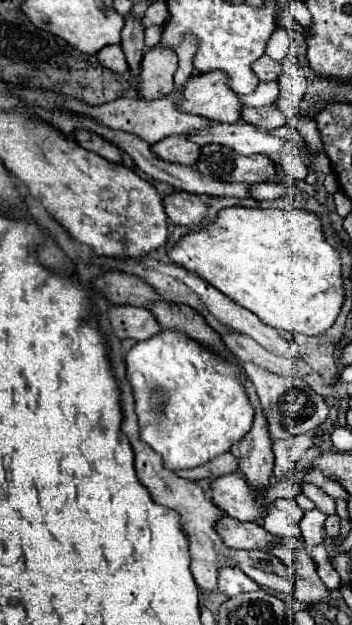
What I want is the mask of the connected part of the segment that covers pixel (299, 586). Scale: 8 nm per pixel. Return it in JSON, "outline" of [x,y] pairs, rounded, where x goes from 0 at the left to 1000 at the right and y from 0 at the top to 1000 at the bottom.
{"outline":[[[818,870],[773,874],[767,883],[824,902],[835,912],[835,934],[841,934],[841,957],[875,970],[898,970],[938,954],[938,944],[903,922],[892,896],[864,880],[830,880]]]}

